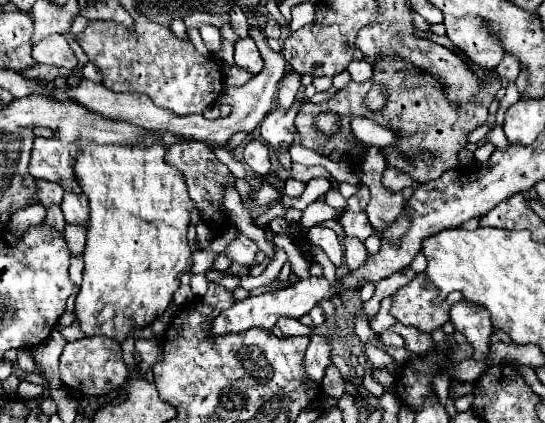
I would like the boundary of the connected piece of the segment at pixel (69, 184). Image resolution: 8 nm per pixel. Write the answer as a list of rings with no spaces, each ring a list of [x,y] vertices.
[[[35,138],[29,172],[35,178],[49,182],[61,182],[67,192],[81,192],[79,182],[75,180],[75,156],[79,156],[77,144],[65,144],[55,138]]]

